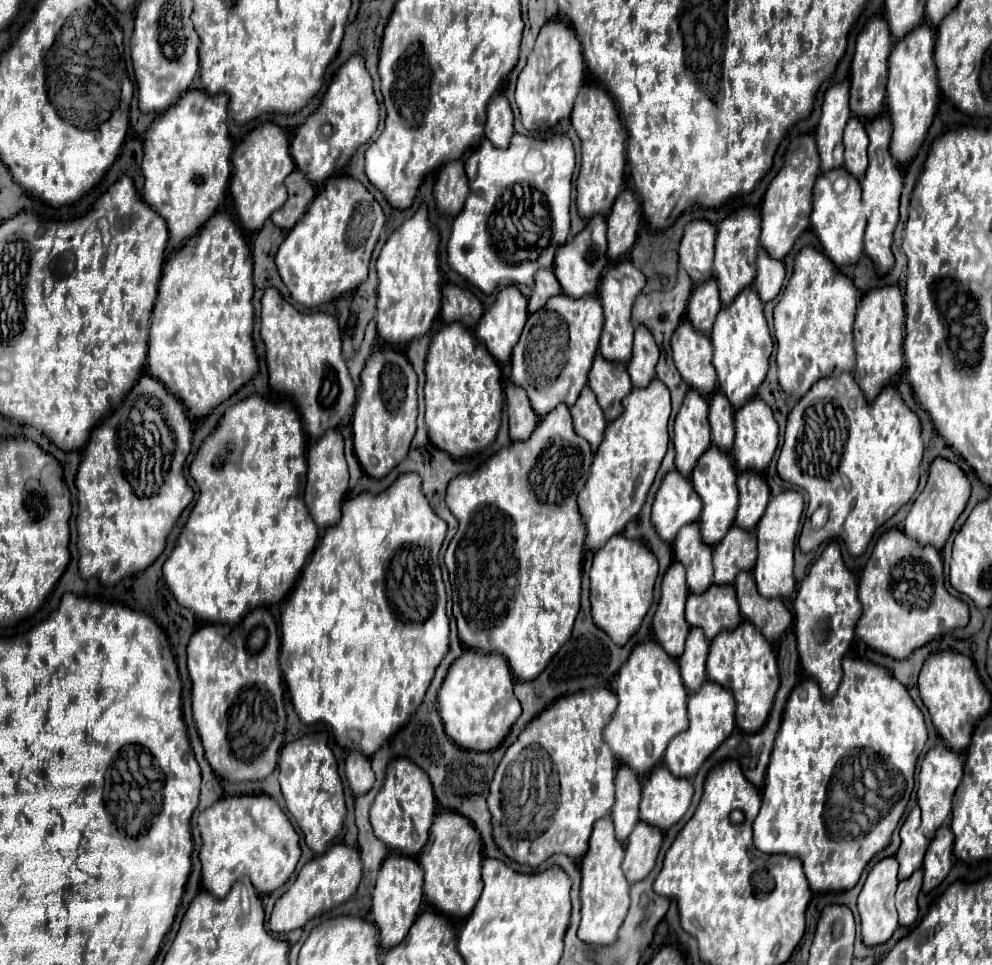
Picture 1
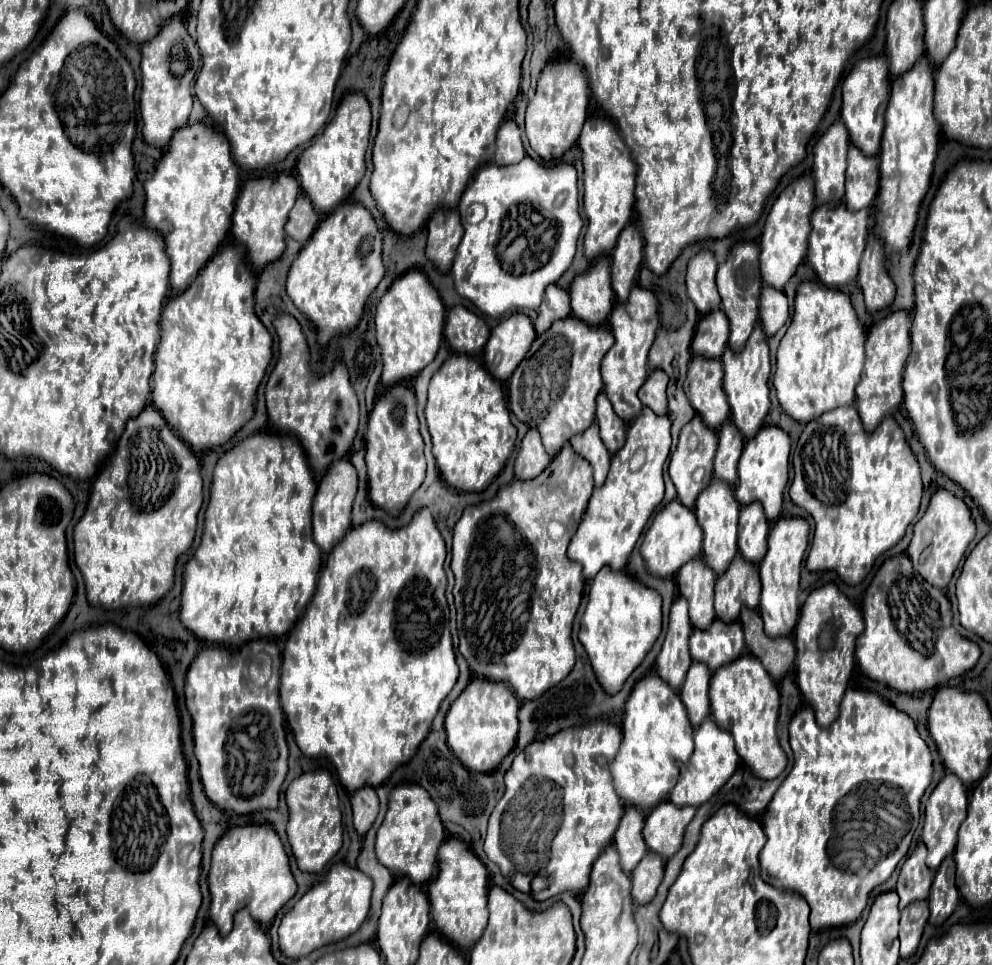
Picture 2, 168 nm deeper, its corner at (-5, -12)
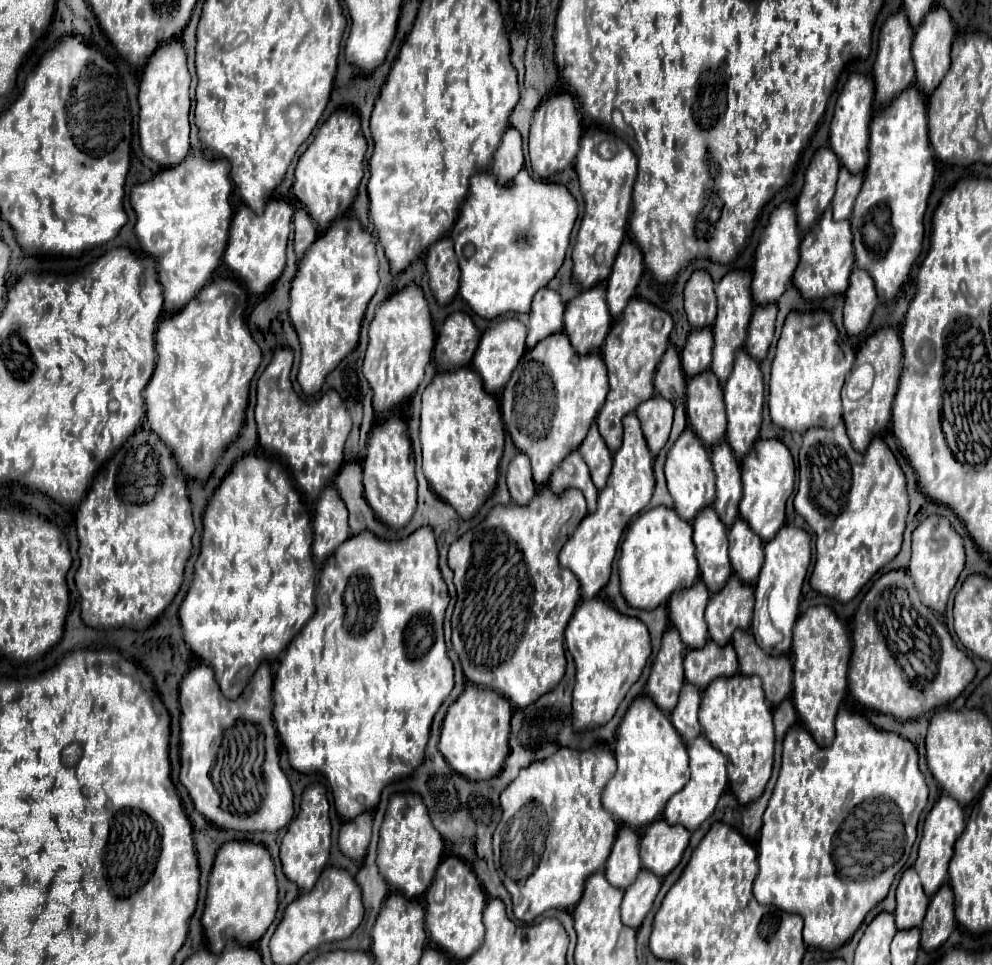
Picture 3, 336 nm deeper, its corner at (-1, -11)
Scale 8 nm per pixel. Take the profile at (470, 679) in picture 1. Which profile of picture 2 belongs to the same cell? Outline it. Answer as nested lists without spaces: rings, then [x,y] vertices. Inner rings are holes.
[[[472,677],[468,687],[450,705],[446,715],[446,741],[466,769],[476,773],[492,773],[500,761],[514,749],[518,733],[518,709],[520,701],[504,681],[488,681],[484,677]]]

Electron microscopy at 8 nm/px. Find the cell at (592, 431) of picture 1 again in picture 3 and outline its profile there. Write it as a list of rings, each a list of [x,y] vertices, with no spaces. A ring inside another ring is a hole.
[[[574,450],[572,454],[568,454],[562,462],[562,466],[554,472],[552,480],[550,480],[552,492],[554,494],[562,494],[568,488],[578,488],[582,490],[586,502],[588,502],[588,514],[592,514],[596,510],[596,500],[598,500],[598,490],[592,484],[590,476],[588,476],[588,466],[584,464],[582,456],[578,450]]]

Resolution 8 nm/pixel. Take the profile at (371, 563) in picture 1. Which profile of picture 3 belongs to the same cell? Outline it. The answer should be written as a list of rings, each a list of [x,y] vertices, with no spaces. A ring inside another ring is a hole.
[[[428,526],[416,530],[414,534],[410,534],[404,540],[398,540],[398,542],[386,542],[386,540],[376,538],[372,532],[360,532],[360,534],[352,536],[348,540],[348,544],[342,544],[324,562],[324,568],[320,572],[320,582],[316,588],[316,608],[318,610],[280,658],[280,666],[278,666],[276,680],[274,680],[272,718],[274,718],[276,732],[288,752],[290,766],[304,774],[312,774],[312,772],[324,774],[330,784],[332,796],[334,796],[336,812],[344,820],[354,820],[356,816],[374,810],[380,802],[380,794],[382,794],[384,786],[392,784],[394,780],[412,776],[414,770],[424,762],[424,748],[428,744],[432,718],[438,712],[440,704],[446,700],[446,696],[454,684],[454,666],[446,654],[444,630],[442,630],[444,612],[446,612],[448,602],[450,602],[450,596],[448,596],[448,588],[442,580],[440,568],[438,568],[438,550],[436,550],[434,532]]]

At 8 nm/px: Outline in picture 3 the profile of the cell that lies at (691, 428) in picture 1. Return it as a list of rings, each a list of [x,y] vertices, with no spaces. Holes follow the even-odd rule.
[[[690,428],[684,430],[684,436],[680,436],[680,440],[676,440],[676,444],[668,452],[666,480],[668,480],[668,490],[674,498],[674,508],[676,508],[678,516],[682,520],[692,522],[698,516],[700,510],[714,504],[716,476],[714,476],[714,470],[712,470],[710,454],[708,454],[706,446],[698,440],[698,436]]]

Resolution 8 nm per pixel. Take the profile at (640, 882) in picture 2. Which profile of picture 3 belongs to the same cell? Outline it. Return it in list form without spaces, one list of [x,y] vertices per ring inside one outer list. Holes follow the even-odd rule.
[[[640,872],[640,876],[634,880],[634,884],[624,892],[622,902],[622,924],[628,928],[638,930],[650,912],[654,898],[660,890],[662,880],[656,880],[652,872]]]

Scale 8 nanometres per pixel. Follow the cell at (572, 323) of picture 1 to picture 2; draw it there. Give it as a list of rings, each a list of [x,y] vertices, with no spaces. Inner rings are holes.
[[[572,315],[554,321],[550,329],[534,339],[526,357],[508,381],[508,405],[512,413],[542,435],[542,443],[554,457],[566,439],[582,433],[594,423],[596,395],[602,391],[600,363],[614,345],[612,331],[604,325],[588,325]]]

